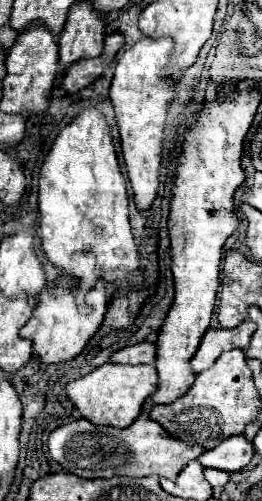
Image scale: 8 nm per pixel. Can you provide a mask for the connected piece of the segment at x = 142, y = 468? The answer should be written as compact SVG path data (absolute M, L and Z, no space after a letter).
M141 413L135 419L135 423L125 429L93 425L87 419L65 423L49 435L49 453L67 473L73 473L83 479L97 479L97 477L109 479L115 475L127 477L159 475L175 481L179 471L191 459L199 457L199 453L203 451L199 447L183 445L181 441L167 437L159 423L151 421L147 413Z

